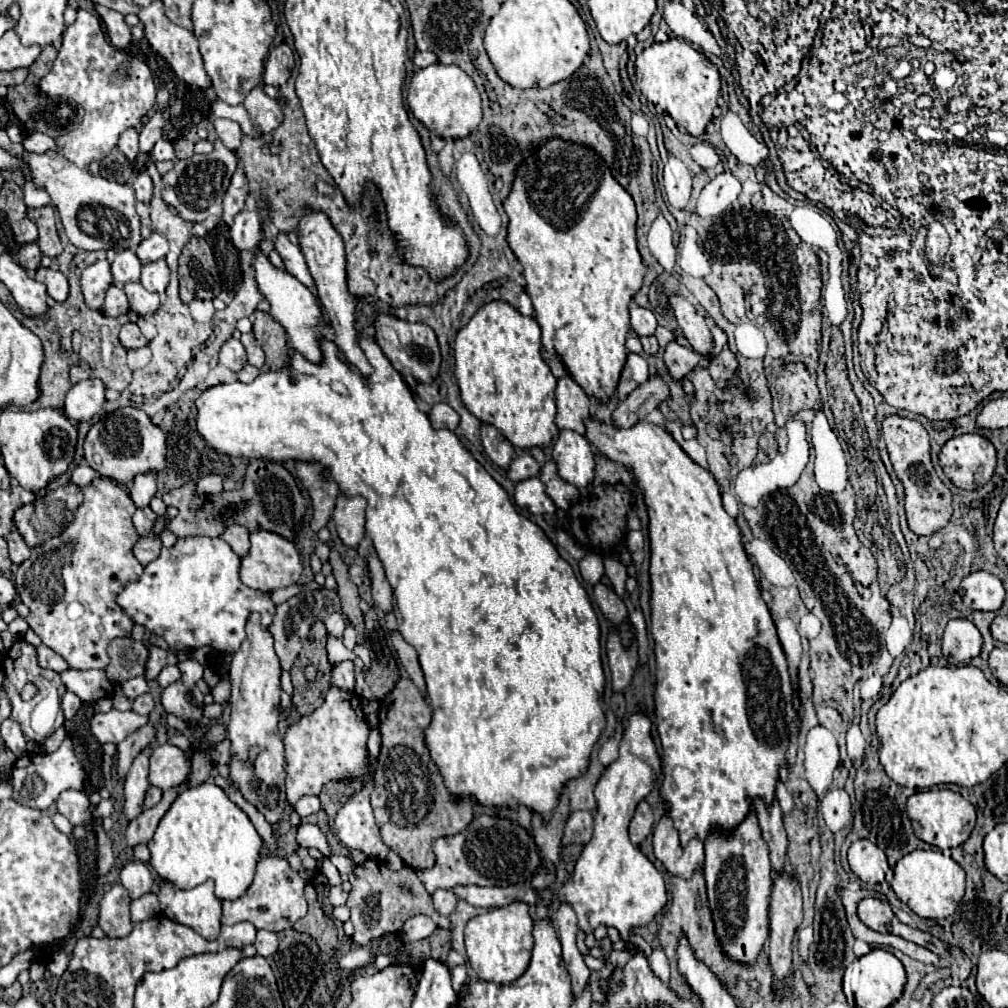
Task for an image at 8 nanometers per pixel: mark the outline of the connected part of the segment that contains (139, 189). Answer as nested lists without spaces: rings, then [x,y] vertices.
[[[147,171],[139,173],[133,181],[133,189],[135,189],[135,197],[137,201],[143,201],[143,203],[149,203],[151,201],[151,195],[153,195],[153,183],[151,183],[151,177]]]

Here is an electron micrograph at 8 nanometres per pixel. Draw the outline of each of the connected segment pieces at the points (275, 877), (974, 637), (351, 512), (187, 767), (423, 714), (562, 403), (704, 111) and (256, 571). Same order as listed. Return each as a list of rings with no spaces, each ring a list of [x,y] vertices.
[[[277,853],[261,855],[257,861],[257,871],[251,887],[245,891],[243,897],[235,901],[223,901],[223,917],[221,923],[233,925],[239,921],[249,921],[257,929],[269,929],[279,933],[283,929],[293,927],[293,923],[307,915],[307,901],[303,895],[305,879],[291,869],[289,861]]]
[[[953,619],[947,623],[941,647],[943,647],[943,657],[951,665],[969,663],[973,657],[981,653],[981,645],[983,645],[981,633],[971,621]]]
[[[341,493],[337,499],[333,521],[339,539],[349,547],[357,547],[365,535],[365,507],[363,497],[345,497]]]
[[[165,743],[153,749],[151,773],[149,773],[151,785],[167,791],[171,787],[183,785],[189,773],[191,773],[191,759],[189,755],[185,755],[185,751],[181,751],[171,743]]]
[[[399,679],[395,689],[381,701],[379,709],[381,755],[371,791],[371,805],[385,845],[415,871],[435,865],[435,853],[431,849],[433,837],[459,833],[473,819],[473,799],[451,795],[429,755],[425,745],[425,729],[429,723],[431,709],[419,689],[411,679]]]
[[[571,377],[559,379],[555,393],[557,393],[555,425],[559,429],[573,429],[585,435],[585,421],[591,417],[589,395]]]
[[[669,39],[665,43],[653,43],[643,49],[635,63],[637,85],[641,93],[653,103],[663,107],[679,127],[693,137],[701,137],[707,123],[713,119],[713,109],[721,95],[721,81],[717,67],[689,43],[681,39]]]
[[[261,527],[249,533],[249,541],[251,541],[249,553],[241,559],[241,571],[239,571],[239,577],[247,587],[261,589],[261,591],[269,593],[273,589],[289,587],[299,581],[301,571],[303,571],[303,561],[301,561],[297,545],[293,541],[289,541],[283,535],[265,531]]]

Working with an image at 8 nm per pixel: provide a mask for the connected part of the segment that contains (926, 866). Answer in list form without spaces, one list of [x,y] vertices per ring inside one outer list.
[[[917,849],[897,861],[897,873],[891,881],[891,887],[895,895],[905,901],[905,905],[909,905],[909,909],[913,909],[919,917],[949,917],[965,893],[965,871],[941,851]]]

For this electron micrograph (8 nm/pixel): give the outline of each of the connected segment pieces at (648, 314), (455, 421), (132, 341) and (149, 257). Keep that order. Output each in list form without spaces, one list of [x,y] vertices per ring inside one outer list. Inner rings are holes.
[[[633,305],[629,309],[631,313],[631,327],[635,329],[635,333],[639,337],[643,335],[653,335],[655,329],[657,329],[657,319],[653,315],[653,311],[645,309],[645,307],[639,307],[639,305]]]
[[[447,403],[433,405],[431,411],[429,411],[429,417],[431,417],[435,429],[451,429],[451,431],[455,431],[457,425],[459,425],[459,415]]]
[[[125,323],[121,327],[121,333],[119,333],[119,339],[121,339],[121,345],[125,349],[137,349],[137,347],[145,347],[149,341],[143,337],[143,333],[139,331],[137,323]]]
[[[153,231],[153,235],[149,239],[145,239],[145,241],[141,241],[141,245],[135,249],[135,255],[145,265],[145,263],[153,263],[153,261],[163,259],[167,255],[167,251],[169,251],[167,239],[161,233]]]

